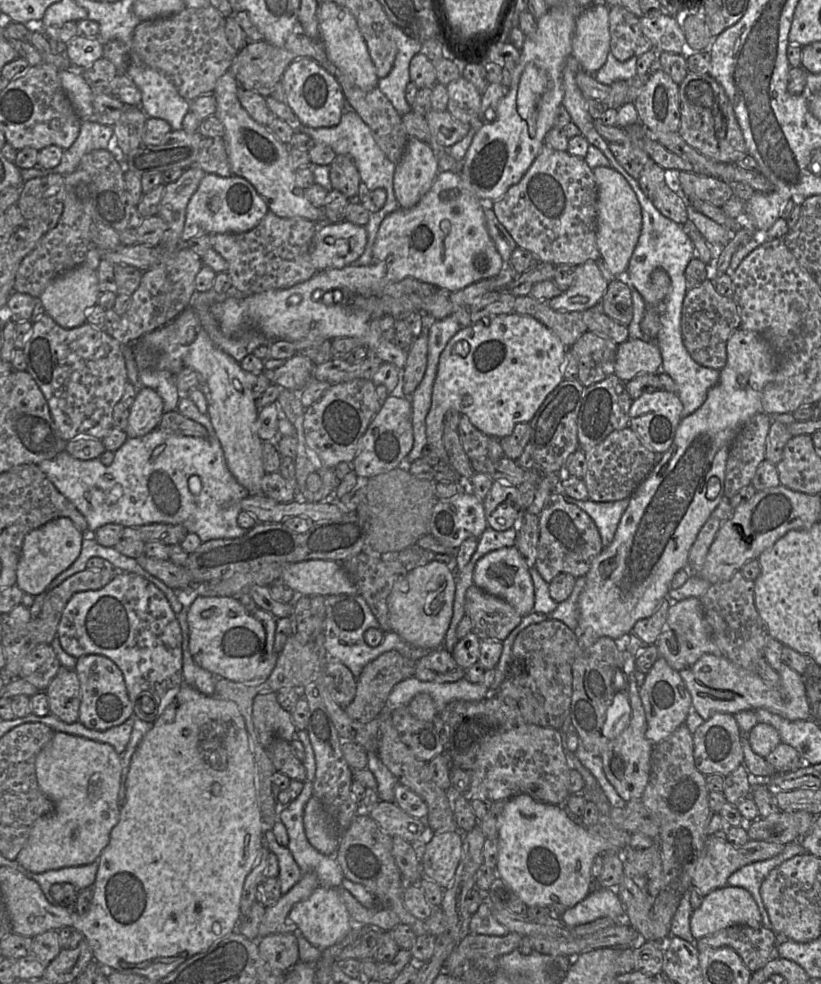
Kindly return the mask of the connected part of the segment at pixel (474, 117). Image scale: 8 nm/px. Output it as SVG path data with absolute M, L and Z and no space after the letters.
M462 76L446 85L447 111L455 119L470 125L480 123L482 94Z

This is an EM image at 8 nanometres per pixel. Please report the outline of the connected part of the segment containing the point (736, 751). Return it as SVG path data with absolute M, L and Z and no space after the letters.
M716 713L693 734L694 761L708 775L728 776L743 765L741 732L733 714Z

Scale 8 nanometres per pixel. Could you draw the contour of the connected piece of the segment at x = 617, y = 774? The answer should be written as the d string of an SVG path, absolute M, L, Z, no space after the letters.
M623 643L624 666L623 670L626 675L626 686L621 690L626 690L631 706L631 718L628 726L615 739L611 740L601 754L602 766L608 781L615 788L619 796L625 801L641 800L646 786L649 782L651 772L651 753L654 745L646 738L647 720L642 701L639 695L634 671L635 657L624 649Z

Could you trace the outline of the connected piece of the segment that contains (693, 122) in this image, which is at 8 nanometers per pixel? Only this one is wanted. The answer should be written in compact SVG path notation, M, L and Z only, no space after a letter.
M688 71L679 85L681 102L680 137L702 155L721 163L736 163L748 155L733 107L723 87L709 74Z

